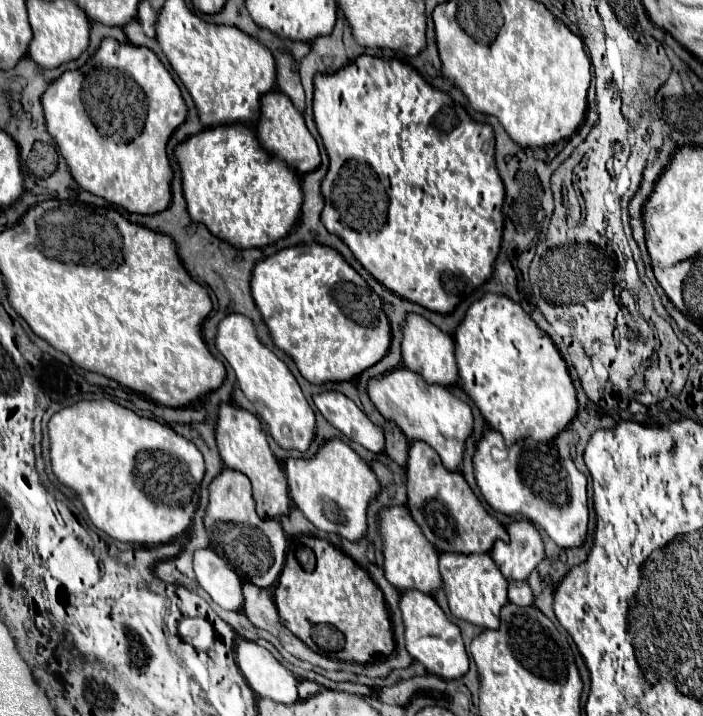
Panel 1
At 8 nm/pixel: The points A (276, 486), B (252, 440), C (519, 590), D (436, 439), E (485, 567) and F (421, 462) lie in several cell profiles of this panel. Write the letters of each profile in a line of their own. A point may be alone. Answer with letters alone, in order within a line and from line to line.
A B
C
D
E
F

